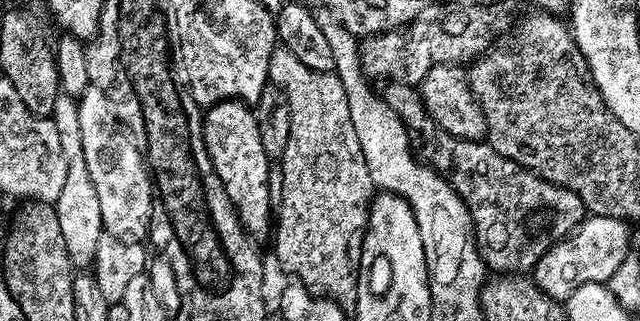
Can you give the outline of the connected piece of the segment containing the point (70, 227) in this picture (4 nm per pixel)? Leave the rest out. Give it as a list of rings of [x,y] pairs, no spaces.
[[[59,93],[49,117],[57,125],[57,137],[61,137],[61,153],[65,153],[65,186],[61,189],[61,197],[57,197],[53,205],[55,216],[57,221],[61,221],[61,233],[65,236],[65,249],[71,258],[72,268],[87,269],[94,264],[97,241],[101,241],[105,232],[101,221],[101,205],[97,202],[97,189],[93,189],[93,177],[89,177],[89,165],[85,165],[78,102]]]

